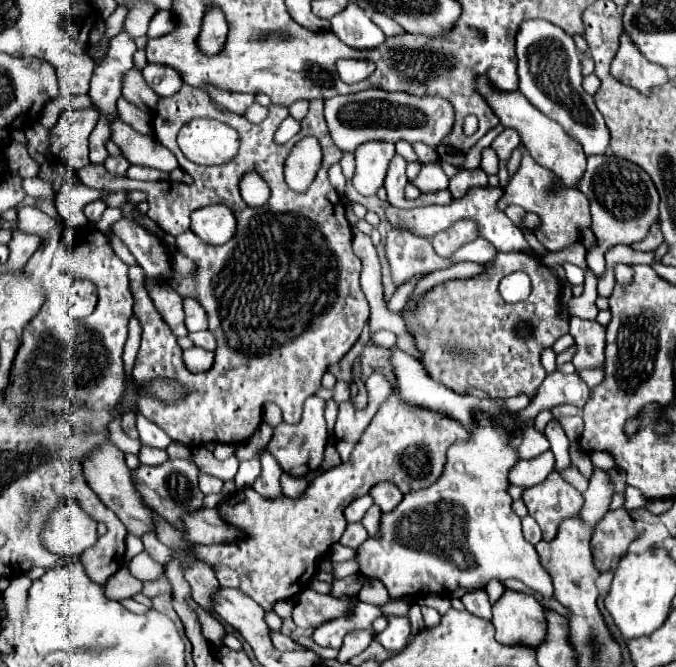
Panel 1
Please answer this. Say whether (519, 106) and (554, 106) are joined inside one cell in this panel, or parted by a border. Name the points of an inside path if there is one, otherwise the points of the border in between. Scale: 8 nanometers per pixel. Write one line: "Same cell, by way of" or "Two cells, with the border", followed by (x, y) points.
Two cells, with the border (518, 89), (542, 114), (555, 120), (568, 136), (571, 136), (578, 144), (581, 144), (587, 157)

